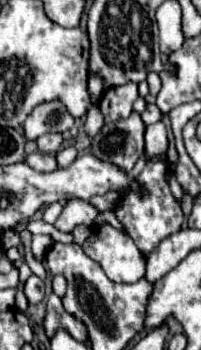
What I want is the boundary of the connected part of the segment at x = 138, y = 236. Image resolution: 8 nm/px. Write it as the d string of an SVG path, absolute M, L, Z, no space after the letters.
M165 161L147 163L145 169L141 171L141 175L137 177L139 191L131 191L131 193L123 195L115 207L115 215L121 221L125 233L135 241L135 245L139 247L139 251L143 255L149 255L165 237L179 231L181 223L183 223L181 205L171 195L165 175L167 175Z

